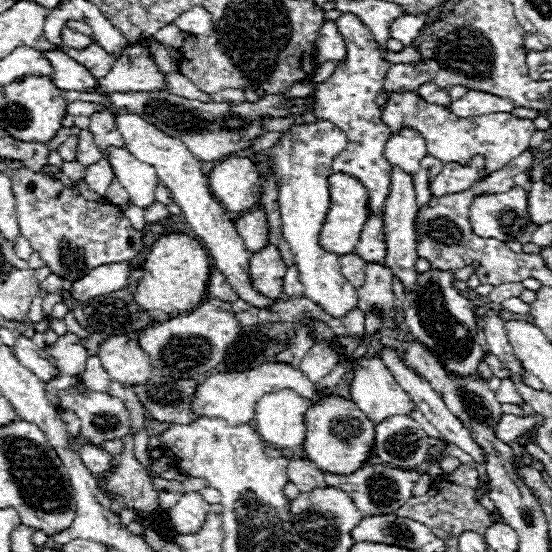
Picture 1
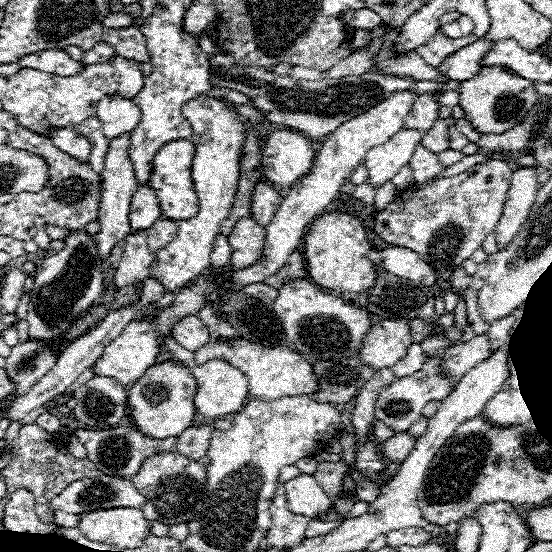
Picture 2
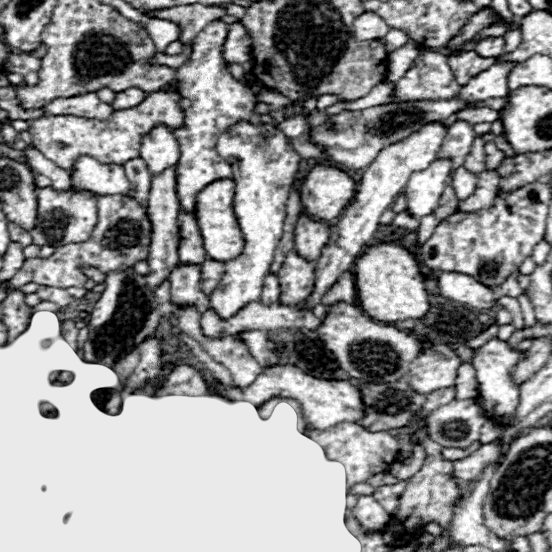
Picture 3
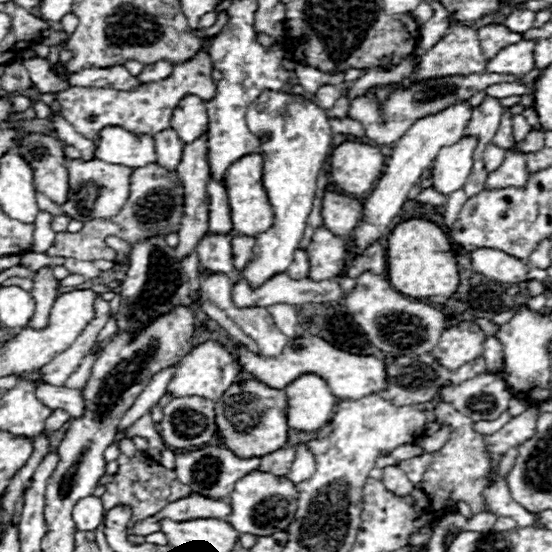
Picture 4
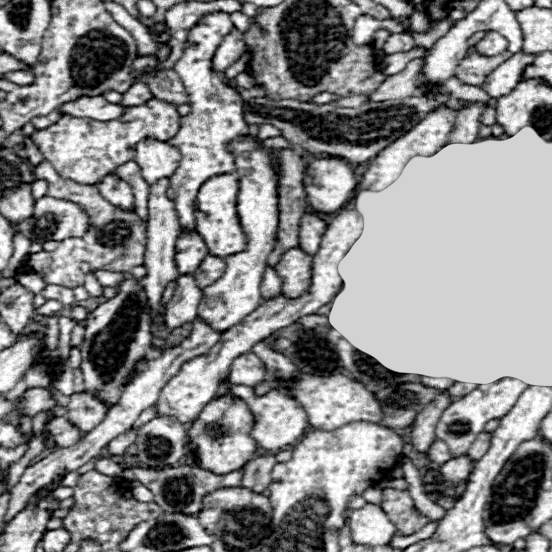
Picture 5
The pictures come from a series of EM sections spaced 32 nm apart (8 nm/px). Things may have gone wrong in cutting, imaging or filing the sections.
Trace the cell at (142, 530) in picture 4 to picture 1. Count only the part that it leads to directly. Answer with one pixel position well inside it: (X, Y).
(388, 529)

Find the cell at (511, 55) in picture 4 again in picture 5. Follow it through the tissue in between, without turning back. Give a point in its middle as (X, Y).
(501, 83)

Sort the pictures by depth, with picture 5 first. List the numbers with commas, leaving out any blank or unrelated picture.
5, 2, 1, 3, 4

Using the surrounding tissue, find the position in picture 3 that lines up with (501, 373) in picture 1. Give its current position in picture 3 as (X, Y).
(60, 376)

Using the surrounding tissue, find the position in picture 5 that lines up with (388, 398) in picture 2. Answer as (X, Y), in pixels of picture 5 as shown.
(447, 420)

